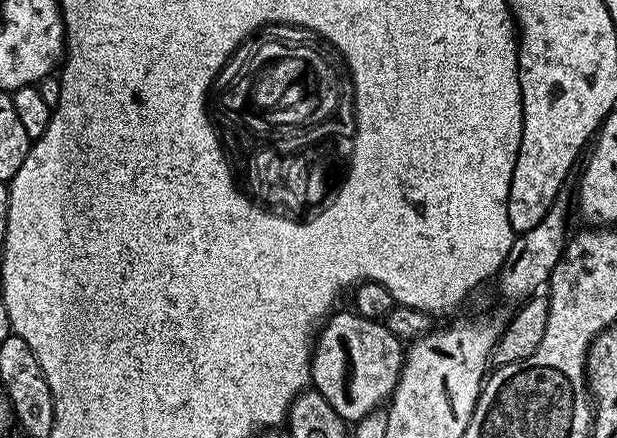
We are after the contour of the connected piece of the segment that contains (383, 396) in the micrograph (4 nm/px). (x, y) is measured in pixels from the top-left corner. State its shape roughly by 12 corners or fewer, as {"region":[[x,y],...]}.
{"region":[[337,310],[311,386],[355,421],[383,408],[406,347],[387,322]]}

